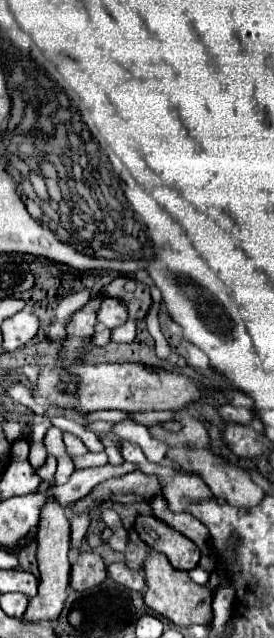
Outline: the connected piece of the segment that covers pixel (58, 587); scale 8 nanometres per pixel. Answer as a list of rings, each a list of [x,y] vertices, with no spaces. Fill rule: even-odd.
[[[50,501],[46,509],[42,511],[42,517],[38,521],[38,567],[40,567],[40,585],[38,595],[30,599],[30,605],[24,613],[26,621],[52,621],[58,619],[58,613],[62,611],[62,605],[68,597],[68,577],[70,577],[70,563],[68,563],[68,551],[70,551],[70,521],[66,521],[64,507]]]

